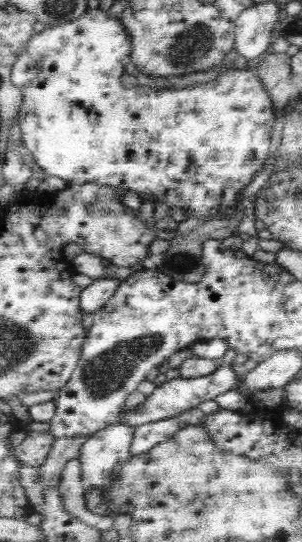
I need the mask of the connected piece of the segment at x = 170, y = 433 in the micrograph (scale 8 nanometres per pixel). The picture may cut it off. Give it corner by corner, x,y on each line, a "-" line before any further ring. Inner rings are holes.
176,415
138,425
128,450
130,457
139,458
139,456
147,454
156,444
173,438
179,430
179,422

